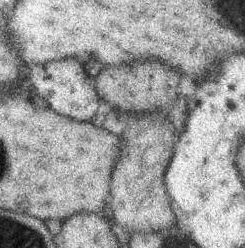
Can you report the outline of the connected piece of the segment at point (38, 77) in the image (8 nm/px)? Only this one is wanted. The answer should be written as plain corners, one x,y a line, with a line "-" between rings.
64,58
38,63
38,65
32,64
25,72
25,75
30,75
30,80
25,80
24,83
32,83
28,86
34,87
32,89
38,93
37,95
56,113
64,114
79,122
88,122
102,103
93,86
93,79
84,70
87,64
78,58

